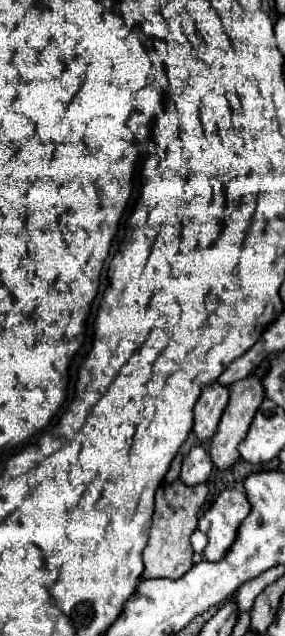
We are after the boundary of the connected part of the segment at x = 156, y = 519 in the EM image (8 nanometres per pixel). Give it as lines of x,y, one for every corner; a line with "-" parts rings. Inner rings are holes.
183,481
175,483
163,483
155,493
155,513
153,513
153,525
151,525
151,537
143,551
143,579
177,579
181,571
187,571
193,561
193,547
191,547
191,533
197,527
197,513
201,511
205,497
207,497
207,485
195,485
189,487

